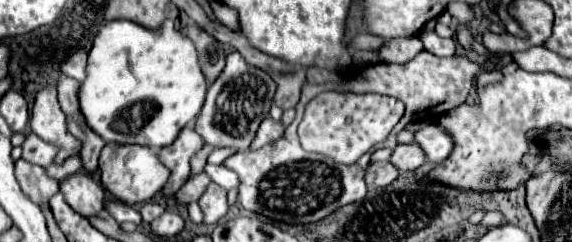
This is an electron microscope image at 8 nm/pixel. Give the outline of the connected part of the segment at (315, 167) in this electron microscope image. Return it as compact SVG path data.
M304 84L302 98L296 106L296 118L286 128L284 136L278 142L264 146L262 150L236 152L224 160L224 166L234 170L240 176L238 198L246 210L256 212L276 224L312 224L312 222L326 218L326 214L332 214L338 208L358 202L366 196L364 174L366 174L366 166L370 162L370 152L364 154L356 164L344 166L344 164L336 164L334 160L330 160L322 154L302 150L302 146L298 142L296 124L300 124L300 120L302 120L304 106L318 92L326 92L326 90L340 90L340 86L336 86L336 84L322 84L322 86Z

